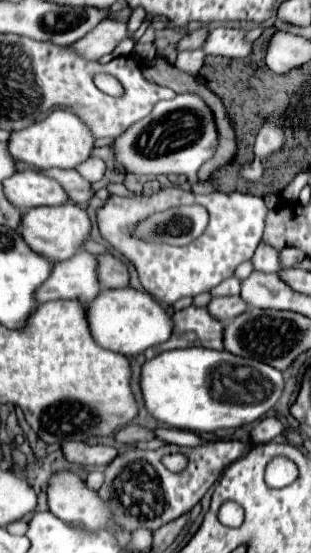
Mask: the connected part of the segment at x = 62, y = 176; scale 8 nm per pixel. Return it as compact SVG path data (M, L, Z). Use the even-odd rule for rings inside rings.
M51 168L51 170L45 170L45 174L51 176L51 178L55 178L67 190L69 198L75 204L87 204L95 196L95 190L91 188L91 184L77 170Z

